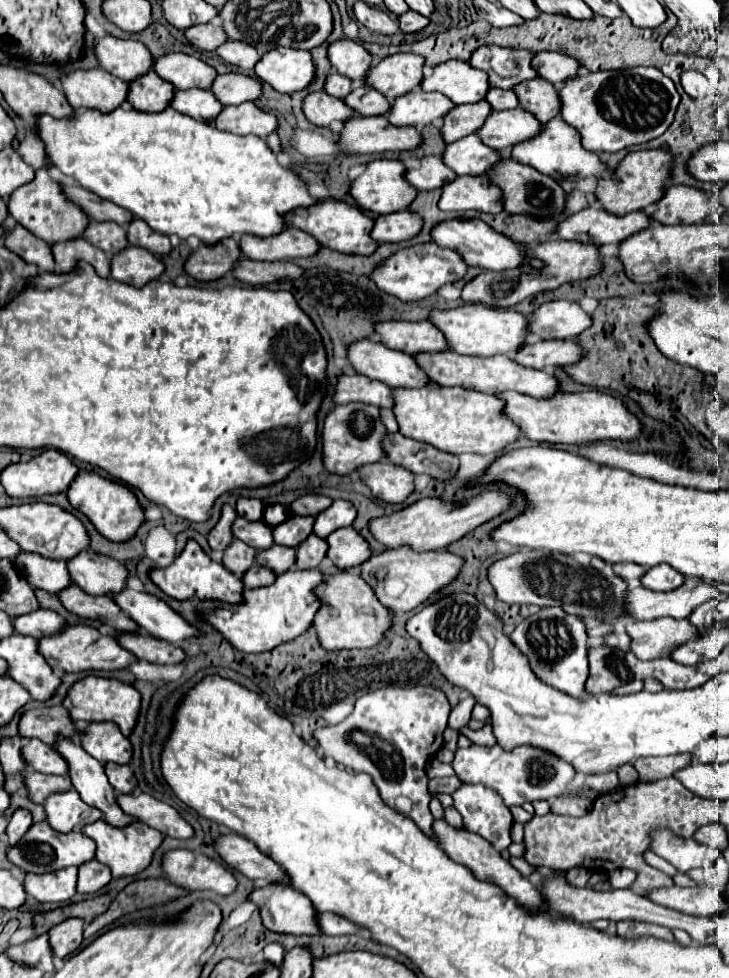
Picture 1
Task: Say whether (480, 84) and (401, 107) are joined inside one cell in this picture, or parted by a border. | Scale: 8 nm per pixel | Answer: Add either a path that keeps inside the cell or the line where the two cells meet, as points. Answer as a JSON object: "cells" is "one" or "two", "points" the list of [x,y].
{"cells":"two","points":[[420,88],[426,92],[442,93],[443,95],[445,95],[445,97],[448,97],[454,103],[454,105]]}

